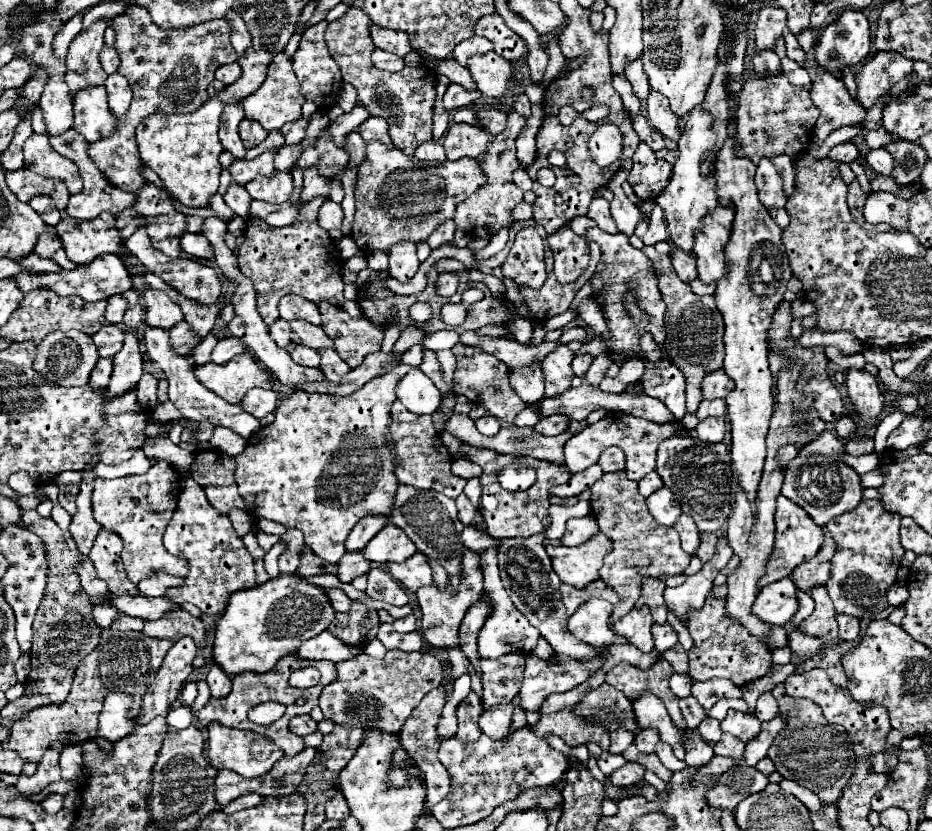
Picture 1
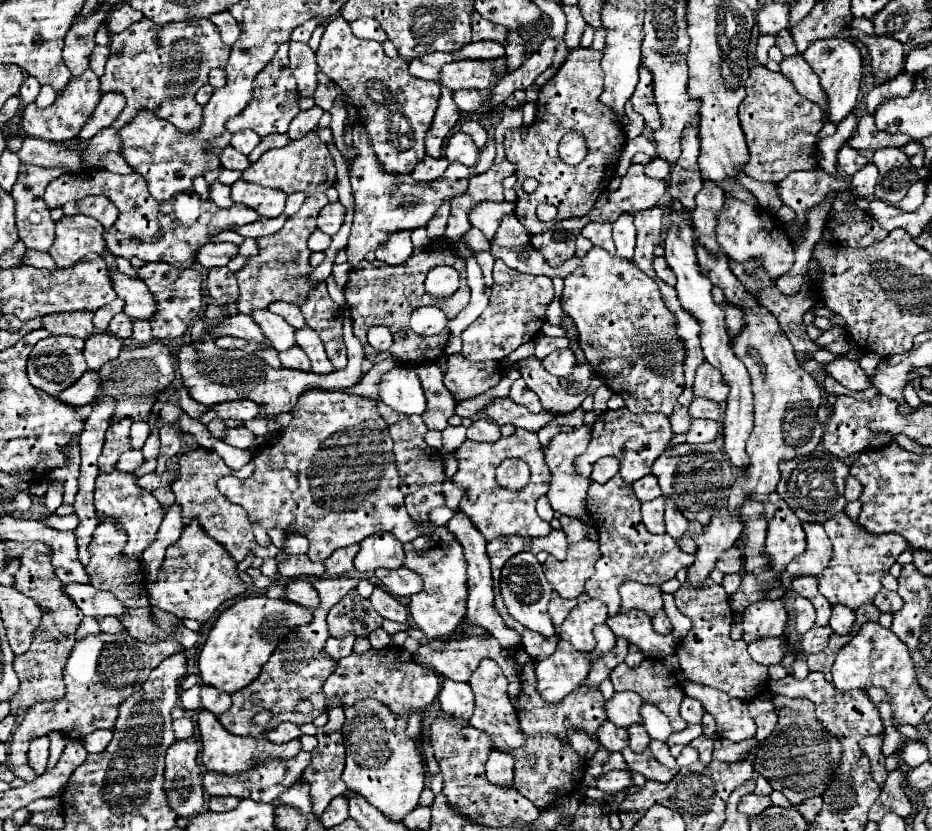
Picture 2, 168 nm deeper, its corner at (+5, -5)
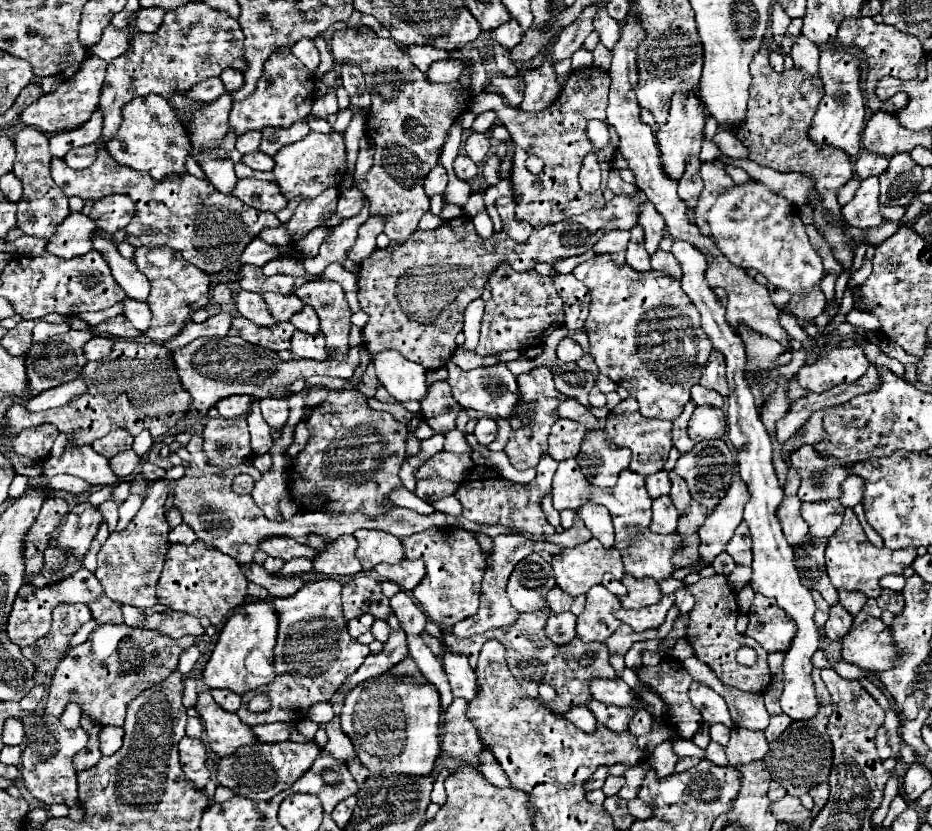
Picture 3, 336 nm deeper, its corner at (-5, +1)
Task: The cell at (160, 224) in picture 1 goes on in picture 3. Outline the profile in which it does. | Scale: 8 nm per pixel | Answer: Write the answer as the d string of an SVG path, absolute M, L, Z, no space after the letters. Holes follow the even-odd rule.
M104 146L98 148L98 158L84 170L72 170L62 158L52 158L52 178L66 196L80 196L82 200L100 200L110 194L124 194L136 204L134 220L118 234L114 242L128 242L134 248L158 248L168 246L182 252L182 256L204 270L206 274L218 274L238 264L242 248L250 244L264 228L276 224L274 214L252 210L236 196L218 192L208 180L188 176L166 176L166 180L152 180L146 172L118 166Z

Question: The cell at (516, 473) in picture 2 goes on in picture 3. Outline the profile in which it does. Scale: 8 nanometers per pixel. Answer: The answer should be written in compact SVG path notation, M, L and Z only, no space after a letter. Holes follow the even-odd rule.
M546 366L524 372L524 374L516 376L516 380L518 380L520 398L518 398L518 408L514 410L514 416L510 416L510 420L508 420L514 432L508 440L508 444L504 446L504 452L516 470L528 470L528 468L536 468L538 460L548 452L548 434L550 434L552 424L560 418L558 402L564 396L554 388L552 374Z

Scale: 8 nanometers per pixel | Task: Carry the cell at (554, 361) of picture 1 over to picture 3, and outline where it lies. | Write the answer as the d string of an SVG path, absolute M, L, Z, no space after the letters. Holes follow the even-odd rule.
M562 338L560 344L558 344L558 358L564 360L564 362L570 362L570 360L580 360L584 356L582 348L578 342L570 340L570 338Z

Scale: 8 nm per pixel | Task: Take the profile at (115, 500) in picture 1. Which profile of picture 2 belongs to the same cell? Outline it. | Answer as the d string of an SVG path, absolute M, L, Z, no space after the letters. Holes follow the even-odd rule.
M114 470L110 474L100 472L96 478L96 490L94 490L94 506L98 518L114 518L120 528L124 528L128 536L128 544L124 548L122 558L140 560L146 546L150 546L156 538L156 532L162 524L164 510L156 496L150 490L144 490L138 486L138 476L122 470Z

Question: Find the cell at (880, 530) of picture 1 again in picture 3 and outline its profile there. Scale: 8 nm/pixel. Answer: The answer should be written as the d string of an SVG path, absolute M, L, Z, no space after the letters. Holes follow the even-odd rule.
M848 508L844 512L842 526L830 536L828 548L826 548L826 570L836 590L860 590L868 598L880 596L880 578L888 572L902 574L906 566L910 566L916 560L916 548L902 548L902 550L888 550L888 548L876 548L868 542L856 514Z

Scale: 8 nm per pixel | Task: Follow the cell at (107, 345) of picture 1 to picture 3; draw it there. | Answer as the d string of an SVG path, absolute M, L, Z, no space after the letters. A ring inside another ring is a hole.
M94 336L86 346L84 346L84 356L86 360L102 360L104 356L108 356L112 352L112 338L106 336Z

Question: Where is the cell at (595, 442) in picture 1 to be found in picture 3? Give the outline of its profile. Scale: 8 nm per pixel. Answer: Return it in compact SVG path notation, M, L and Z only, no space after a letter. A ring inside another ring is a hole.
M634 398L622 400L614 410L610 410L610 414L606 418L606 432L610 436L610 442L632 450L630 470L640 476L650 476L650 474L656 474L658 470L664 468L664 462L668 460L668 452L672 448L670 430L672 430L672 422L668 422L668 420L644 418L638 412L638 402Z

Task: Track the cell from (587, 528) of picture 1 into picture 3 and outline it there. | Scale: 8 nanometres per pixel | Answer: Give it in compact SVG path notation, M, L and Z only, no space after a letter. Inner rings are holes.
M510 534L510 536L496 536L494 538L494 544L492 544L492 550L490 550L490 556L488 556L488 568L484 572L484 580L482 580L482 596L480 596L480 610L458 622L454 628L452 628L452 634L454 636L472 636L472 634L482 634L490 628L502 628L502 626L510 626L516 622L518 618L518 612L512 608L508 596L506 596L506 582L508 582L508 576L510 572L514 570L514 566L530 556L532 552L550 552L552 556L556 552L560 552L562 546L558 544L550 544L550 542L534 542L534 540L528 540L524 536L518 536L518 534Z

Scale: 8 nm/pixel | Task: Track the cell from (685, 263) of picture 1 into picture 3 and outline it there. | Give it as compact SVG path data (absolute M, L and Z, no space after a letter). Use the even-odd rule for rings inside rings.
M658 250L650 256L650 264L652 264L652 270L658 270L662 274L668 274L676 280L682 278L682 268L678 264L678 260L672 256L672 252L664 252L664 250Z

